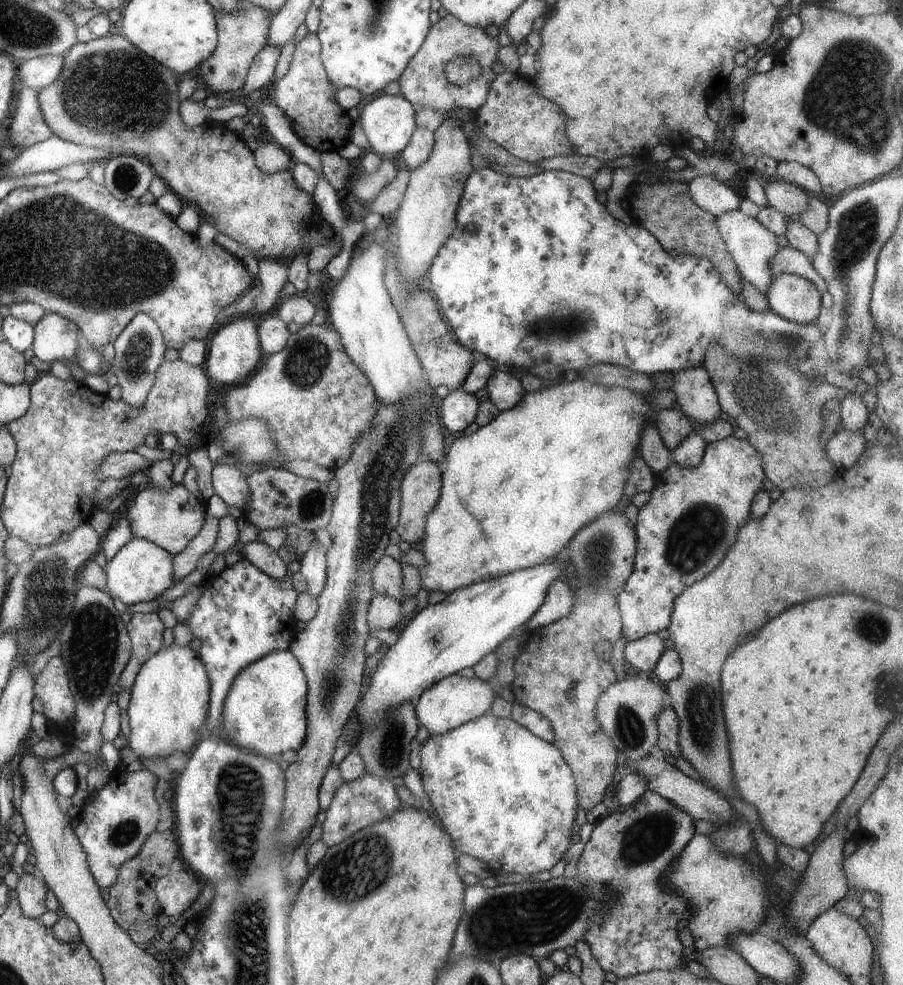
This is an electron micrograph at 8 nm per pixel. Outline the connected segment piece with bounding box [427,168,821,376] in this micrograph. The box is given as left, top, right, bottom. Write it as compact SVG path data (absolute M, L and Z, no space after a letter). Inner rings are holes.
M490 168L473 170L470 178L466 180L466 186L459 203L458 216L456 216L456 220L461 226L454 233L454 236L446 242L446 246L440 248L440 252L438 252L428 273L427 282L428 290L441 308L440 312L443 319L456 334L457 342L461 346L468 348L478 357L487 357L495 361L499 368L508 370L520 367L530 370L540 362L550 362L564 370L585 369L586 366L592 366L592 364L614 364L652 376L658 372L671 374L676 370L688 370L696 364L703 364L710 342L718 342L720 346L724 346L724 350L730 356L736 356L736 358L738 356L740 358L758 356L758 359L766 361L770 358L770 360L784 360L784 362L792 365L809 365L808 356L816 349L821 340L820 330L816 326L817 322L796 324L796 322L790 322L790 320L776 315L772 310L766 310L766 312L750 310L742 298L736 296L720 280L720 274L712 262L698 258L698 256L667 254L658 240L645 227L635 221L631 225L626 225L624 222L616 220L612 214L608 213L607 206L596 200L596 196L597 190L594 188L590 177L580 177L570 172L543 171L535 176L523 178L522 176L500 174L500 172ZM638 296L650 298L652 302L658 304L658 310L662 310L662 320L656 322L658 326L638 328L638 326L632 326L626 322L626 318L624 318L626 304L630 304Z

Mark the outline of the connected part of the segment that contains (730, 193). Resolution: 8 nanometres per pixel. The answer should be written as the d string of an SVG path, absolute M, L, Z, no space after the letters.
M709 175L694 178L688 183L688 189L694 203L716 217L738 210L743 201L729 184Z

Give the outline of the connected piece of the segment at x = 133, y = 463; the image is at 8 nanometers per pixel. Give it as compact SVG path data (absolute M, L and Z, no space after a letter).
M134 451L112 452L100 462L98 478L103 480L124 478L124 476L131 477L140 471L146 472L150 464L152 462L149 462Z

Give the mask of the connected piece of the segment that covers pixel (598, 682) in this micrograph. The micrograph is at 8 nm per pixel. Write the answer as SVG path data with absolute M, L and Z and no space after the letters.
M619 507L613 512L601 515L594 522L591 521L570 540L568 558L576 570L573 612L531 632L530 637L523 642L513 665L515 678L511 688L515 703L542 714L552 724L554 730L552 744L560 750L564 761L572 770L577 786L578 803L585 811L603 802L617 781L617 749L612 738L604 732L604 728L596 718L600 694L604 694L610 686L616 684L617 675L610 662L596 656L594 644L603 639L614 644L621 637L623 625L616 594L632 574L636 555L634 530L624 515L623 507Z

